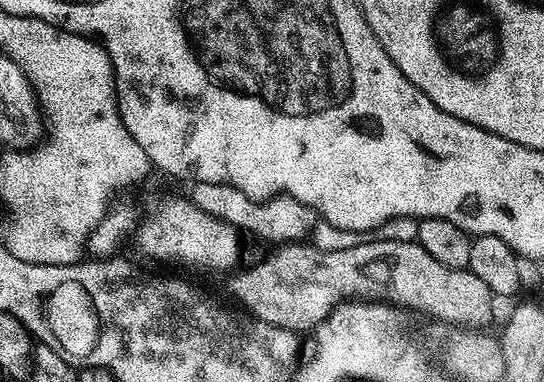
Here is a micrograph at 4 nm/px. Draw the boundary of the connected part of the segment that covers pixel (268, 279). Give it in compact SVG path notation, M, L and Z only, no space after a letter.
M297 241L277 246L273 251L276 252L266 256L249 271L244 271L241 275L233 274L232 291L236 294L235 302L248 314L282 329L297 333L308 330L311 332L336 306L349 297L387 301L399 308L407 308L412 313L421 311L432 319L441 319L442 322L452 323L448 325L455 325L460 329L483 328L480 326L492 315L494 296L480 278L474 277L474 273L467 269L450 269L446 265L438 265L438 261L434 261L434 257L430 257L430 253L426 253L426 249L422 249L422 245L417 242L374 241L372 244L343 249L341 252L324 252L307 242Z

